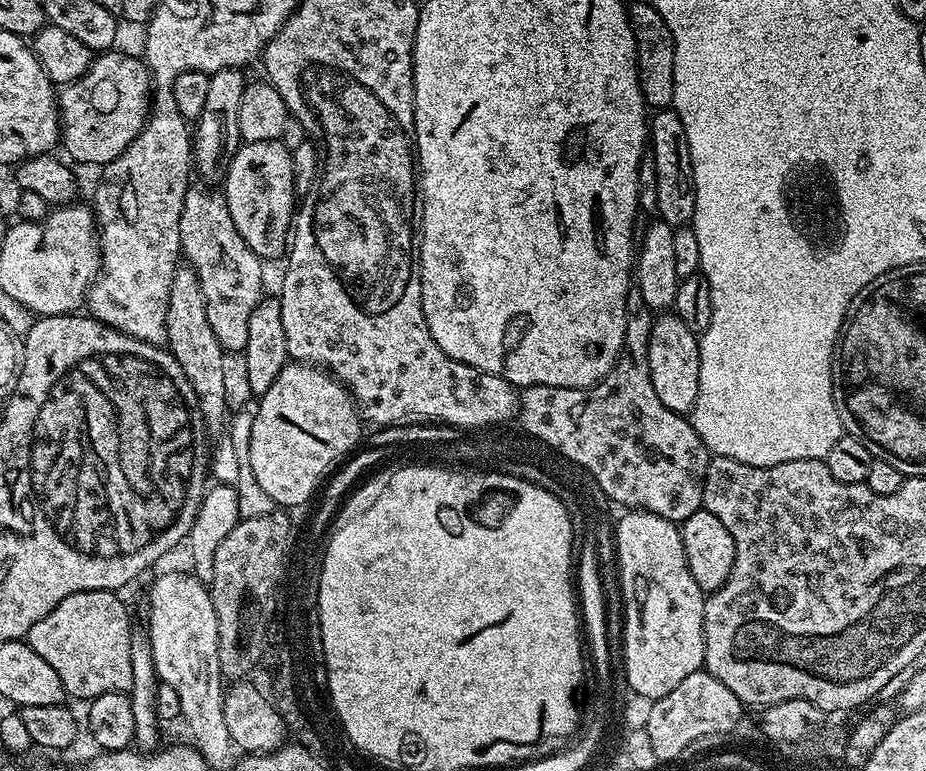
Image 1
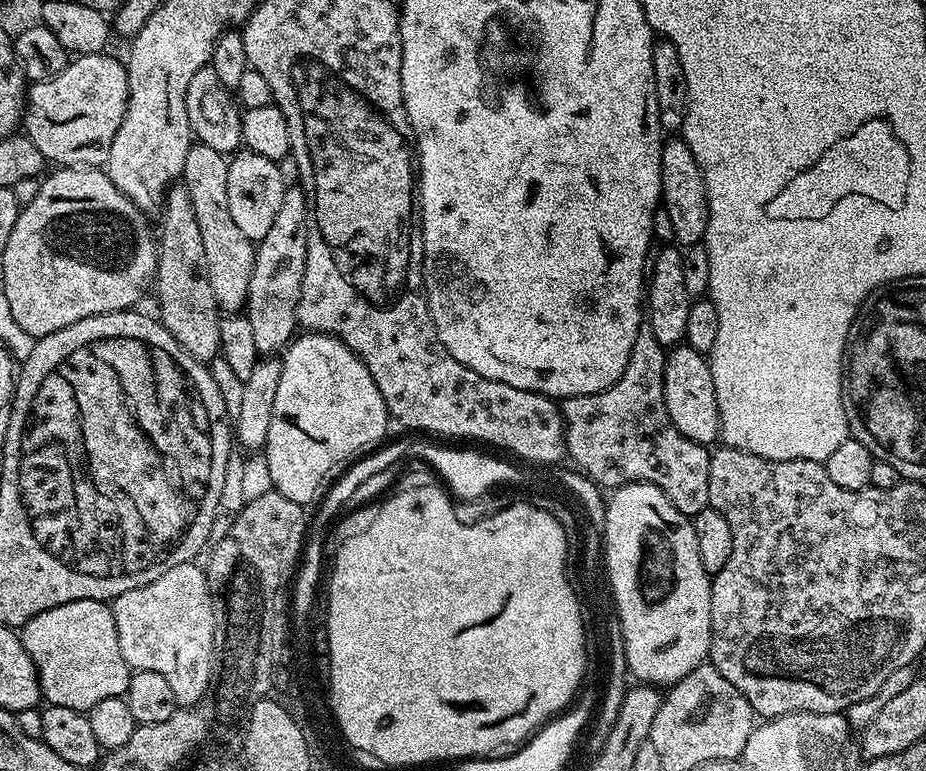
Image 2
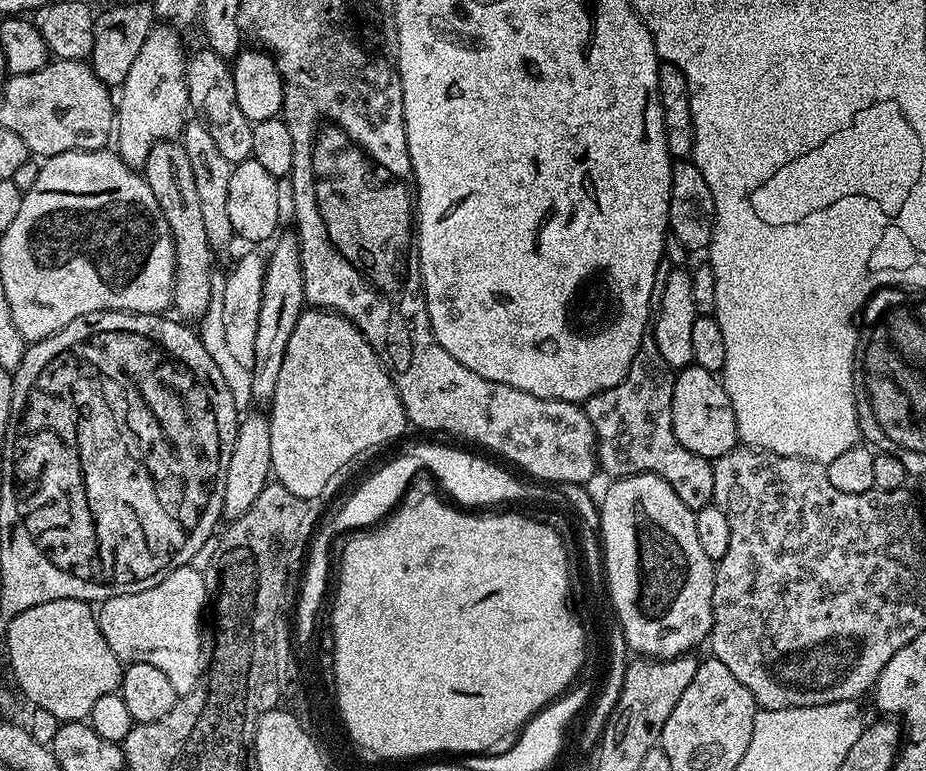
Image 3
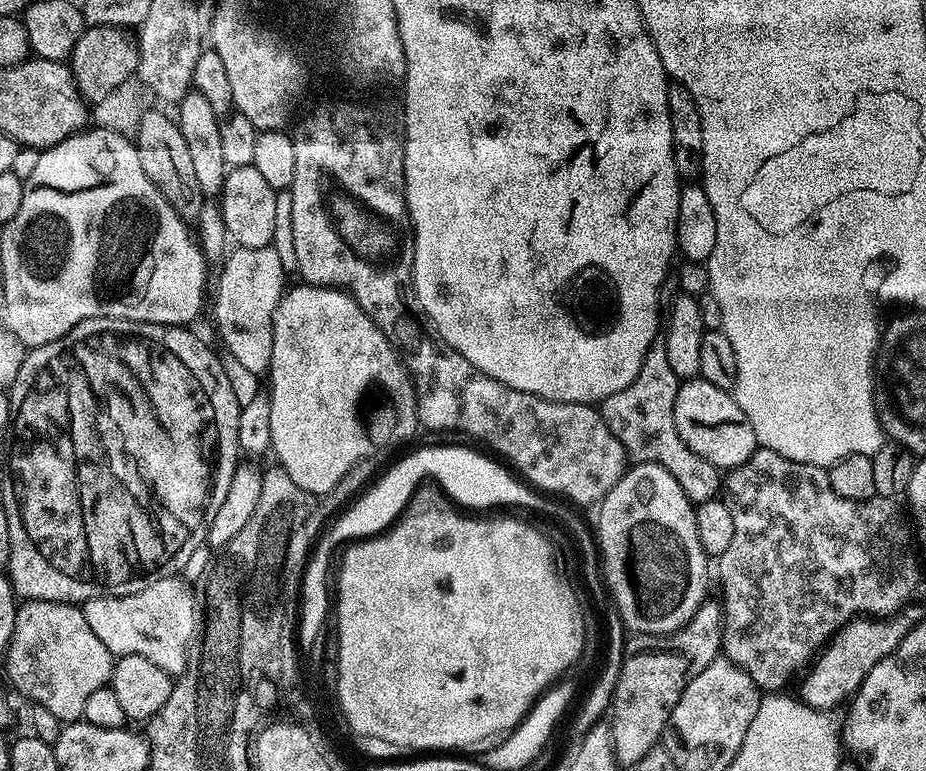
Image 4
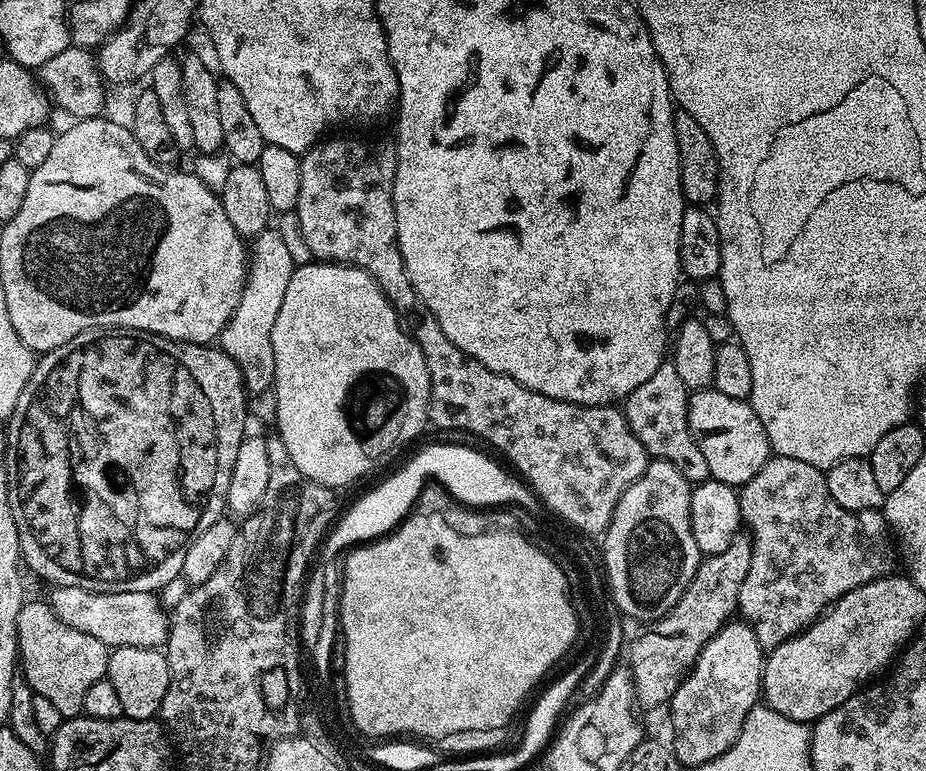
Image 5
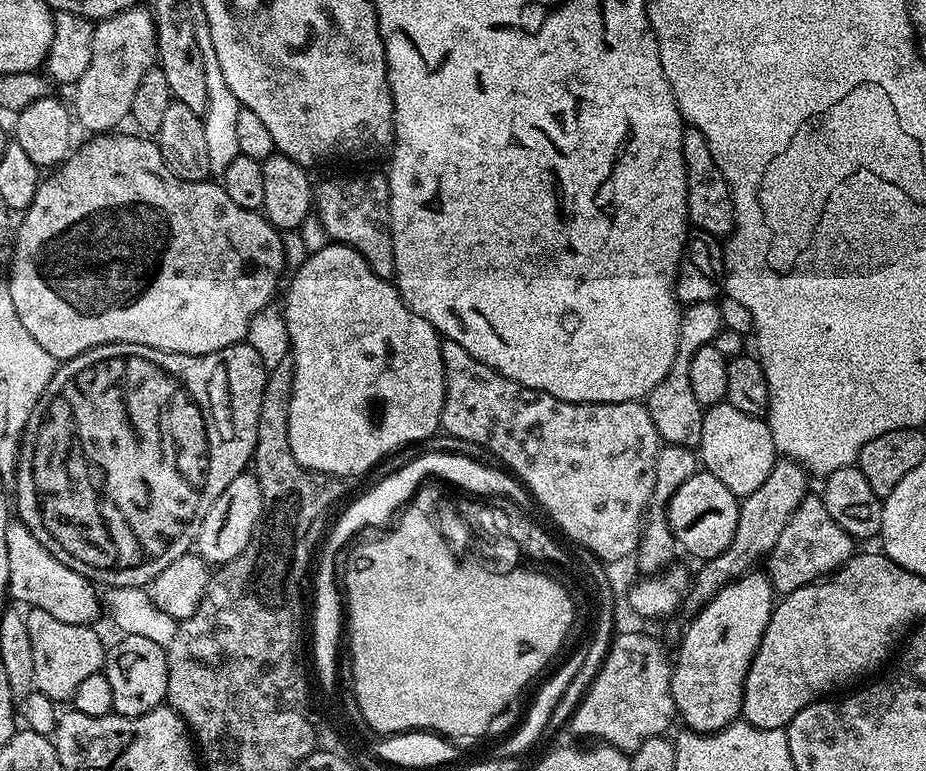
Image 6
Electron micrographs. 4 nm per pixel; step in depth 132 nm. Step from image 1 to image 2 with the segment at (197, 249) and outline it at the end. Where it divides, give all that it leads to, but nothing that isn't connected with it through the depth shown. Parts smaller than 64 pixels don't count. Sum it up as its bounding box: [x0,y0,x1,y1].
[183,142,257,314]

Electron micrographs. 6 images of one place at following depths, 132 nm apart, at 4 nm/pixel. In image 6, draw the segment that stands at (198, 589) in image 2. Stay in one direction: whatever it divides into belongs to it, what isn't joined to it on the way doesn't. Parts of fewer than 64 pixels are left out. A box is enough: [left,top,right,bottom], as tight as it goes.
[6,518,102,626]

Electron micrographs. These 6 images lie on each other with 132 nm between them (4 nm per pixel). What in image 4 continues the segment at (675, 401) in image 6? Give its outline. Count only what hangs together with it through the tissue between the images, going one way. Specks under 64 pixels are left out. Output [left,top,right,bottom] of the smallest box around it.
[599,339,722,505]

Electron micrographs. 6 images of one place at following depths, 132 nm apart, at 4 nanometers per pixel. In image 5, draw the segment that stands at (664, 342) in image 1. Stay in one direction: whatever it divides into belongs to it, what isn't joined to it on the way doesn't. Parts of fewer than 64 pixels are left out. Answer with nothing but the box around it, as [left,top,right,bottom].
[688,388,770,486]

